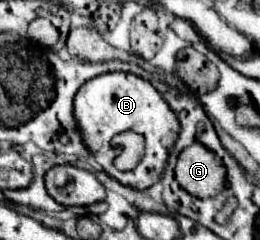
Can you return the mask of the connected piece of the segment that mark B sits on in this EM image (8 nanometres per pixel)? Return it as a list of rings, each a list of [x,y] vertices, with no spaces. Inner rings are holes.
[[[106,73],[86,81],[74,97],[74,117],[78,123],[78,131],[82,135],[84,145],[92,153],[92,157],[102,165],[102,169],[120,181],[122,185],[134,189],[148,189],[156,181],[160,181],[164,173],[164,165],[168,161],[168,151],[178,137],[178,119],[162,95],[144,79],[132,73]],[[124,131],[136,131],[144,137],[146,147],[140,163],[132,171],[118,171],[114,167],[116,147],[110,145],[110,139]]]

